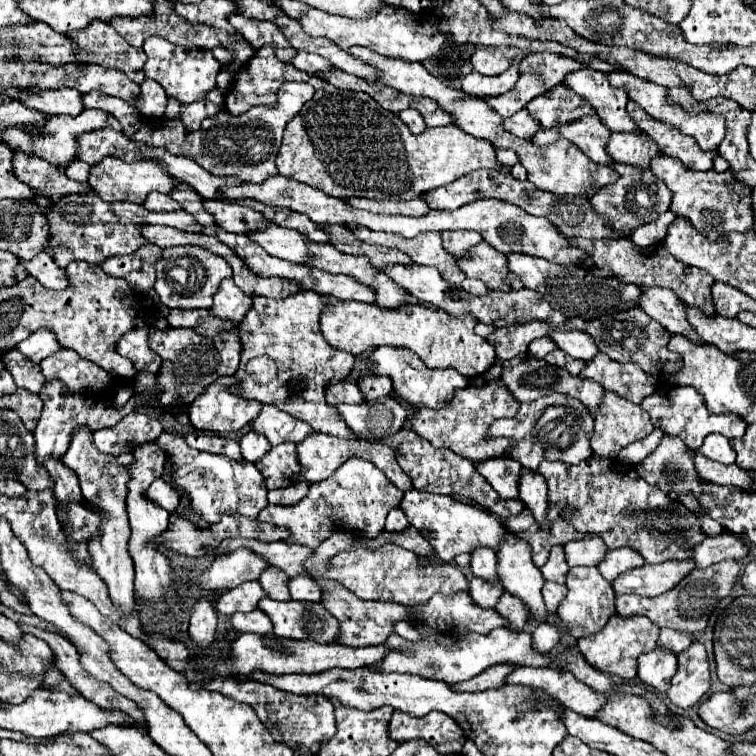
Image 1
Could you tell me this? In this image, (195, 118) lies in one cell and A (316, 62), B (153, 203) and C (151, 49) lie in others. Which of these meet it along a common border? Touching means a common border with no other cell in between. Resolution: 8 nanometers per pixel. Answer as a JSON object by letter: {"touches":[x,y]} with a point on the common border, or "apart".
{"A":"apart","B":"apart","C":{"touches":[194,101]}}

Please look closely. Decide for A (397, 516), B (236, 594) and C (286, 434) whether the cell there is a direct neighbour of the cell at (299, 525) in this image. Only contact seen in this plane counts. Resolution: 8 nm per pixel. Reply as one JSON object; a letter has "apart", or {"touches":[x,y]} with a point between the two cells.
{"A":{"touches":[387,514]},"B":"apart","C":"apart"}

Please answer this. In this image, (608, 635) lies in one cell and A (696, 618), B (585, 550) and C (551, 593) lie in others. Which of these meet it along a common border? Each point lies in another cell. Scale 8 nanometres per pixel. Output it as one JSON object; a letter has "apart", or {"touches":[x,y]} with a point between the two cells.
{"A":{"touches":[639,614]},"B":"apart","C":"apart"}

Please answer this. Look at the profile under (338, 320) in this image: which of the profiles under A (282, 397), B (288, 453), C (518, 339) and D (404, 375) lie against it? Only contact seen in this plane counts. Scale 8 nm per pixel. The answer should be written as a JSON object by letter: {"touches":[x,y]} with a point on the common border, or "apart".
{"A":{"touches":[324,337]},"B":"apart","C":{"touches":[492,347]},"D":{"touches":[422,360]}}

